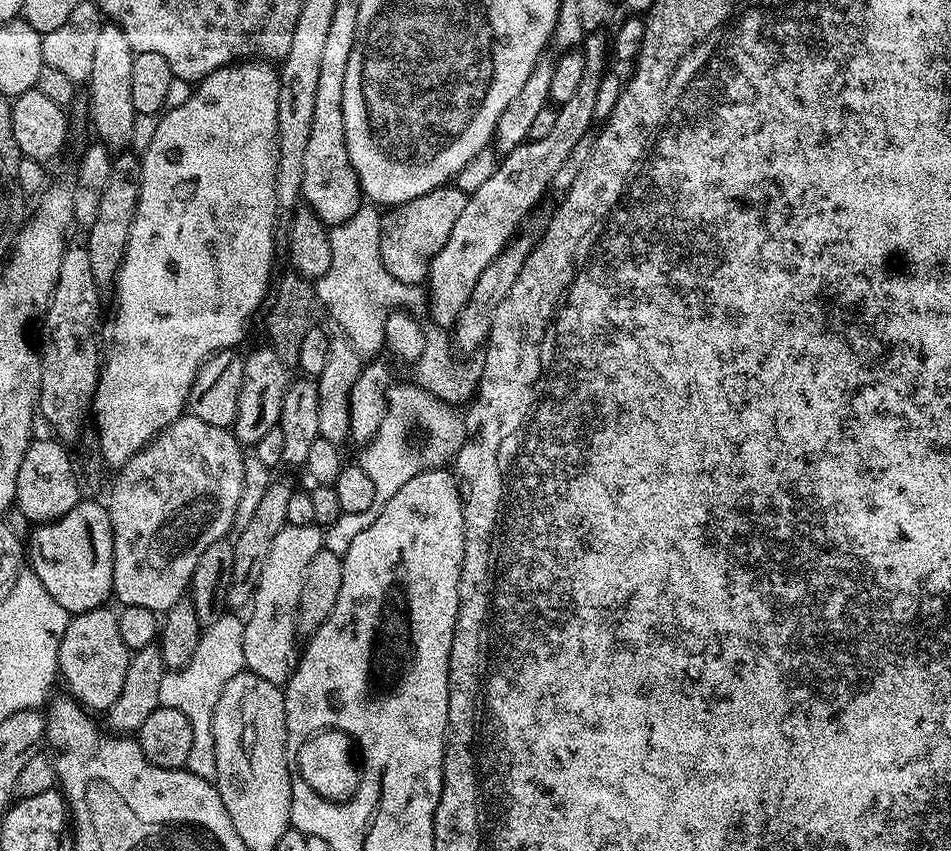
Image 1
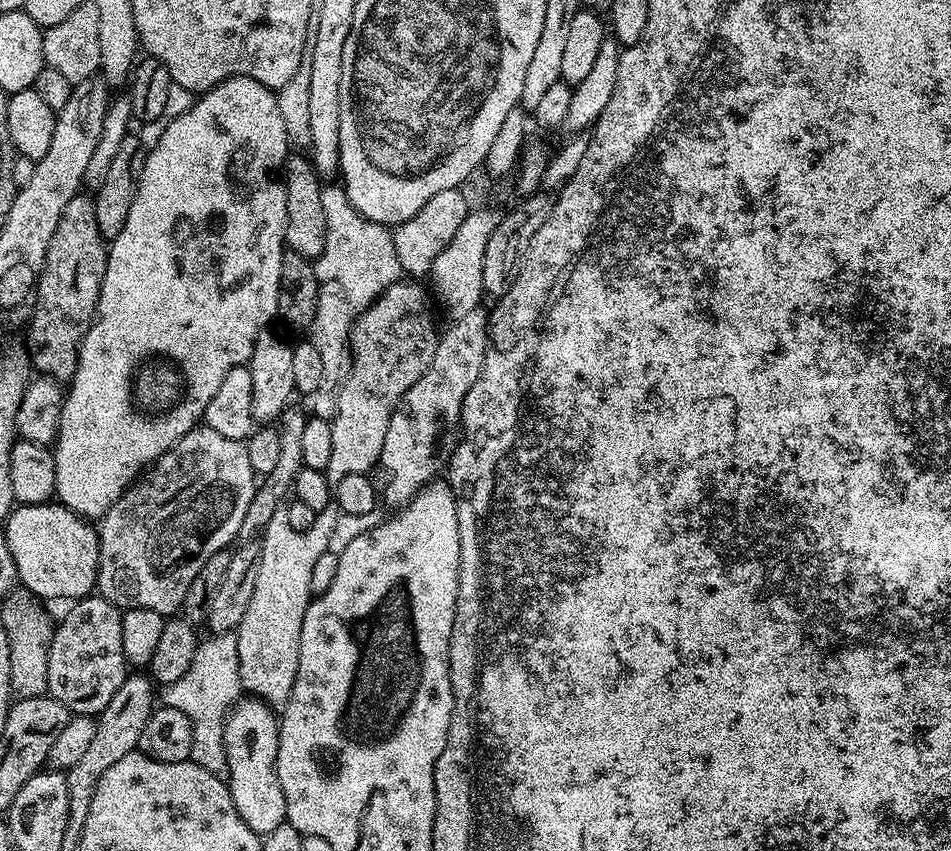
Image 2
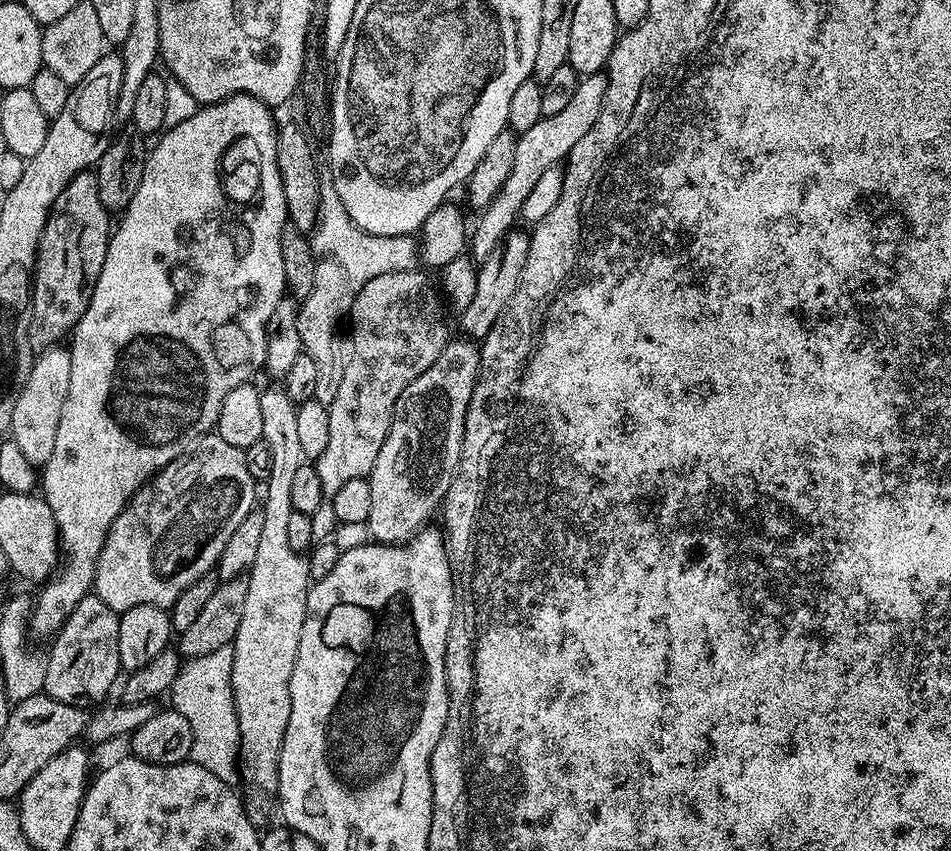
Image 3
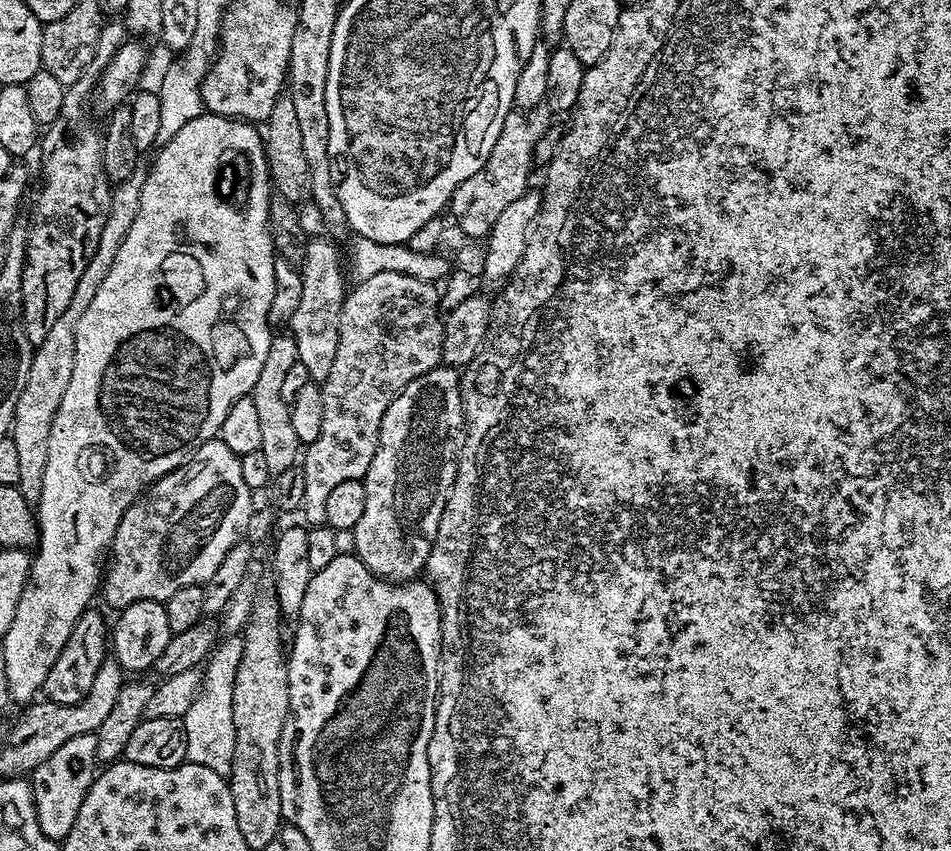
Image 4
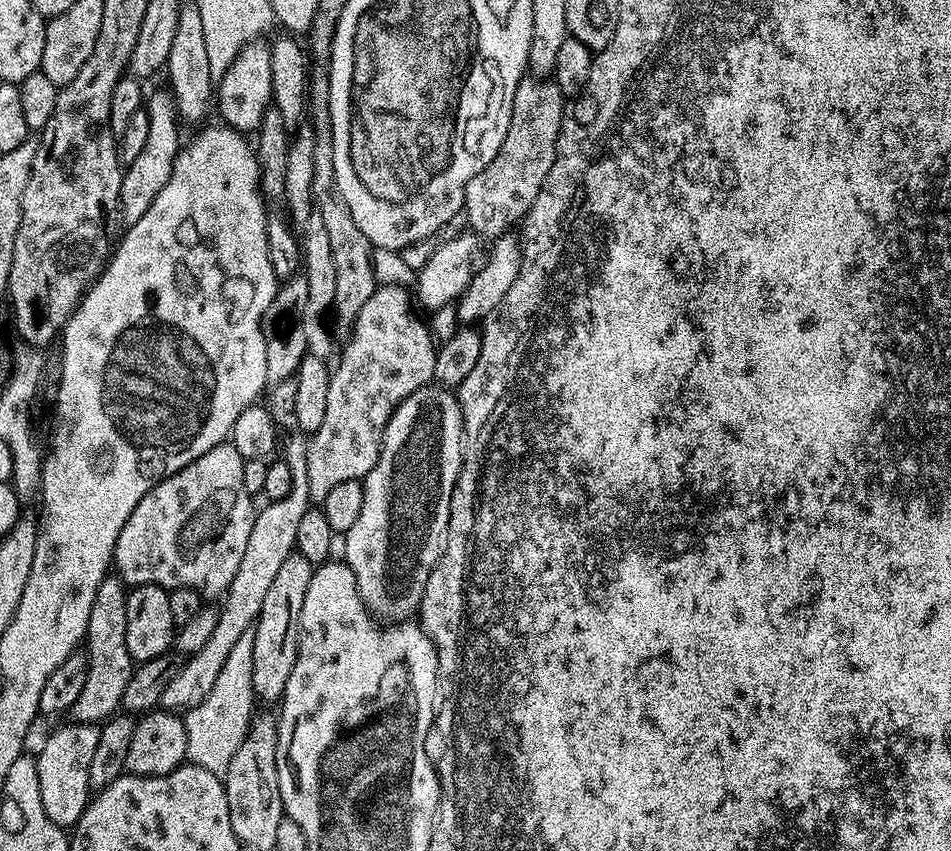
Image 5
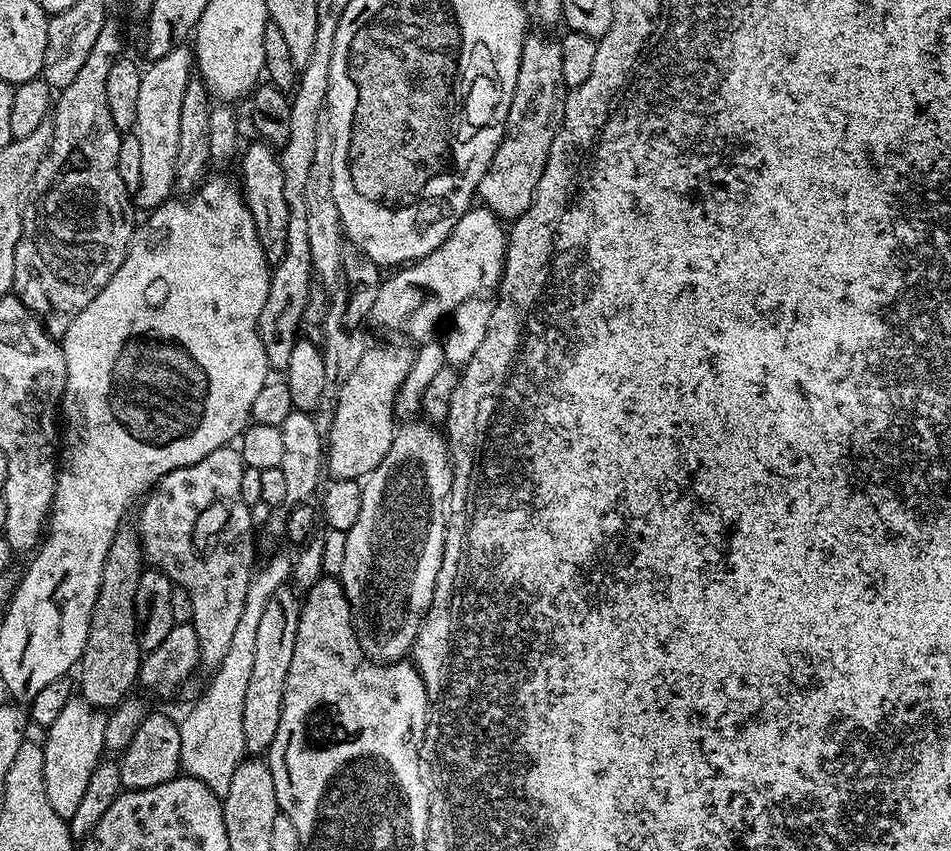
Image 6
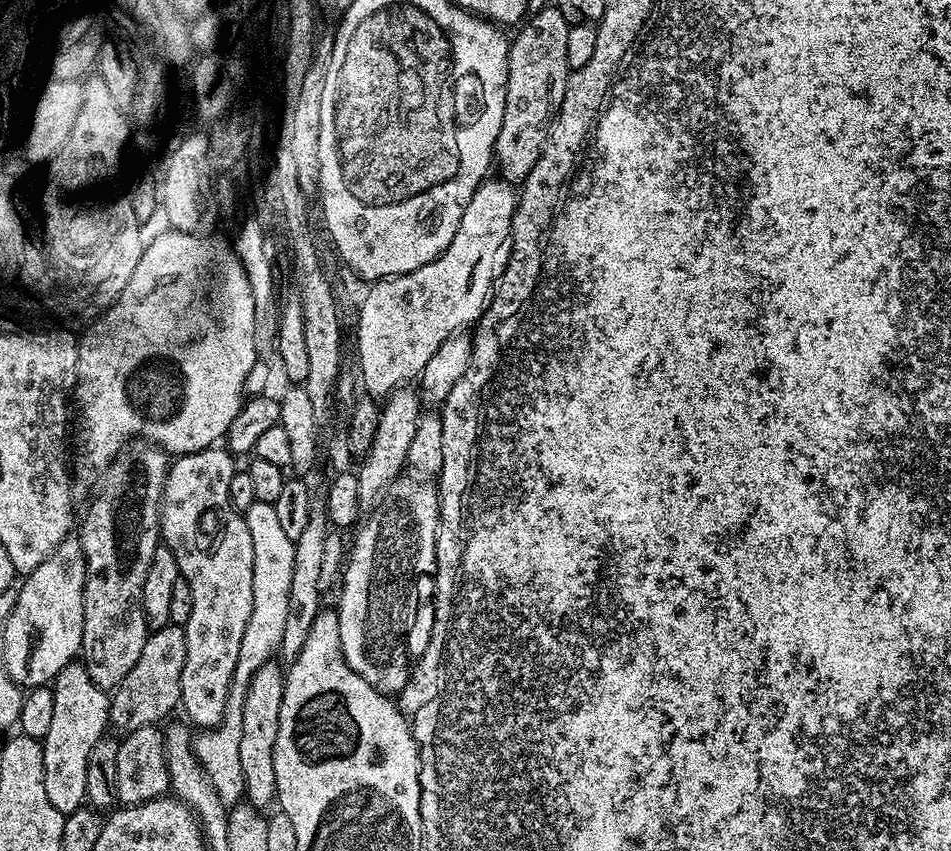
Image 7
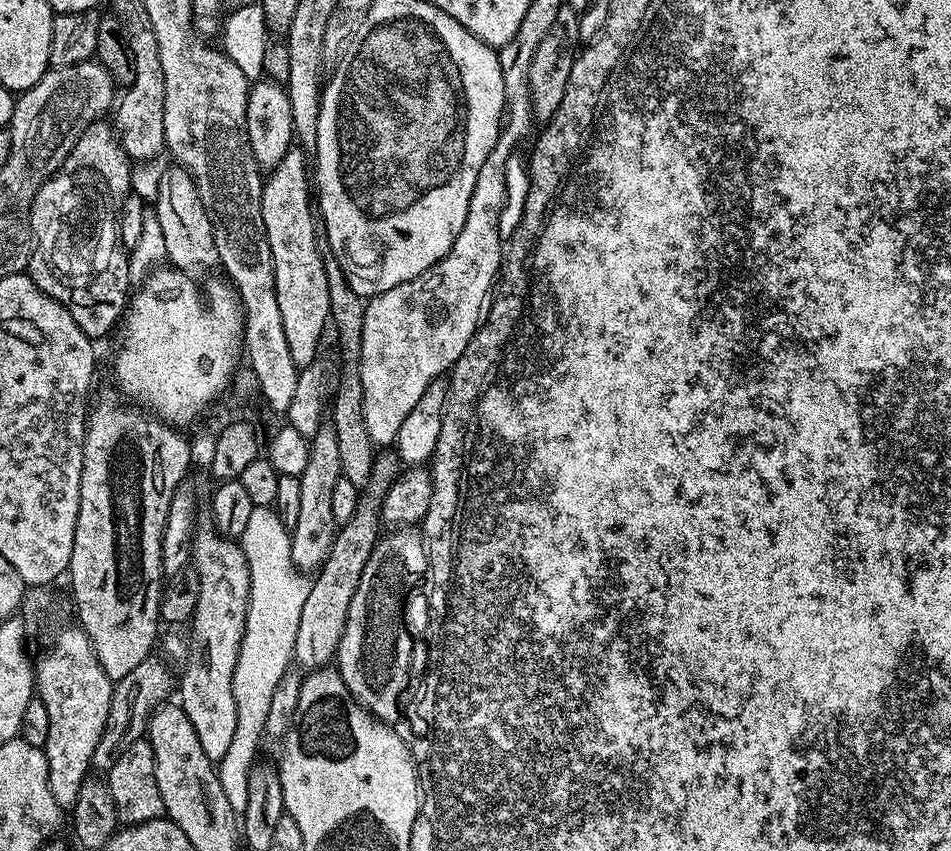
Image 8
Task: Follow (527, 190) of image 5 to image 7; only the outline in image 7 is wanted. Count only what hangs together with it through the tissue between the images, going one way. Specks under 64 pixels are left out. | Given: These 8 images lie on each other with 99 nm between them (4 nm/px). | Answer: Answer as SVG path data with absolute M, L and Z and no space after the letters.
M547 6L531 13L520 30L516 37L511 37L508 49L506 110L502 118L502 130L498 130L494 153L498 168L500 164L499 175L513 186L523 182L530 170L534 170L552 130L552 123L556 121L566 98L566 82L570 75L566 62L570 25L560 8Z

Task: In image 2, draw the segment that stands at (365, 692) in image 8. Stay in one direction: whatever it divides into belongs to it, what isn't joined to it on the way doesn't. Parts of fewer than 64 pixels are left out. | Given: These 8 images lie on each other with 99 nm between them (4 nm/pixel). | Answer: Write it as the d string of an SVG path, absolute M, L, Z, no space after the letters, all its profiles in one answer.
M481 306L466 317L451 321L447 325L449 328L439 333L434 362L430 362L426 374L410 386L393 410L379 462L379 467L388 475L384 484L382 480L382 500L389 504L389 509L395 510L411 502L447 469L458 439L462 402L470 386L478 382L488 353L489 315L489 309Z

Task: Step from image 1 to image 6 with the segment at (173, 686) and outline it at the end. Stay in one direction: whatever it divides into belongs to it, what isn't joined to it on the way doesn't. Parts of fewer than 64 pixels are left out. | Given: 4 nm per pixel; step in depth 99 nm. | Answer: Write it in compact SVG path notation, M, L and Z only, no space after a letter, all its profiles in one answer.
M276 556L265 568L255 569L250 586L246 590L246 606L242 606L242 618L238 618L238 627L234 630L234 638L230 641L230 650L226 652L226 658L220 663L220 667L211 673L212 682L208 689L201 691L195 697L192 709L185 714L184 720L179 721L180 737L182 738L182 750L180 751L180 766L187 775L198 778L210 786L210 790L223 798L230 790L230 782L234 779L234 770L238 770L241 760L245 759L246 734L242 734L242 706L245 706L246 686L249 685L250 676L253 673L254 645L257 639L258 622L261 621L262 612L266 604L278 589L285 587L292 571L292 560L289 557Z

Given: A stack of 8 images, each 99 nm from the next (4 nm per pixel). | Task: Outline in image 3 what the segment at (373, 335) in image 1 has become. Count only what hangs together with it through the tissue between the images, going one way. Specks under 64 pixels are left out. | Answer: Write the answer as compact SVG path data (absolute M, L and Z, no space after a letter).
M326 166L320 169L320 223L310 239L313 252L342 262L342 270L346 270L346 274L356 282L369 280L378 274L410 272L418 264L418 244L412 236L370 234L352 221L350 214L346 214L346 206L342 206L342 201L338 199L332 172Z

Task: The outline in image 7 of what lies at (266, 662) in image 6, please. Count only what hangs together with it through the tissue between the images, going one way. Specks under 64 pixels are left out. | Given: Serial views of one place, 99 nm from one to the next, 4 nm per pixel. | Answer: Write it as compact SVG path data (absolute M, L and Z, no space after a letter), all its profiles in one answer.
M269 662L260 667L251 679L246 699L243 702L242 743L238 755L242 762L244 794L247 803L261 810L271 809L276 800L274 742L278 742L278 718L282 710L284 677L283 669L275 663Z

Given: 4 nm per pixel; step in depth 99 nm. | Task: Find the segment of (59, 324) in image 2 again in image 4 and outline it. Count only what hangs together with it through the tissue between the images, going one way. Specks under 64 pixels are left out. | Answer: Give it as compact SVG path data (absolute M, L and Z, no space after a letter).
M112 18L103 24L90 66L86 66L74 83L67 85L62 114L47 125L38 144L38 152L44 155L44 161L40 164L41 184L36 192L36 201L32 204L33 225L28 228L28 245L24 247L22 270L22 318L26 338L34 346L46 338L48 327L62 318L62 310L70 306L74 286L78 286L78 278L82 278L82 270L86 270L86 262L94 258L98 238L102 238L102 226L106 226L112 188L102 166L104 137L101 129L96 129L95 122L88 117L90 104L84 99L88 95L89 99L96 92L100 72L129 36L123 19Z

